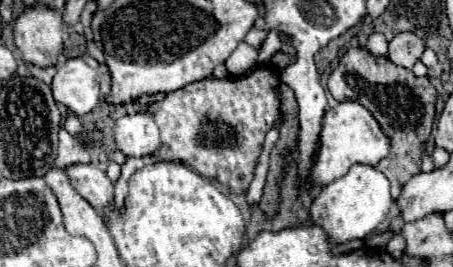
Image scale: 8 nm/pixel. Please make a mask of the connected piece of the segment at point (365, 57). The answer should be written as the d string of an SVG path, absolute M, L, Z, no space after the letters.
M349 48L329 76L329 92L339 102L355 100L363 104L393 140L389 156L375 168L389 178L391 196L397 198L403 184L421 172L421 144L431 136L435 120L435 88L429 78L417 78L411 70L399 68L389 58L375 58L365 48Z

